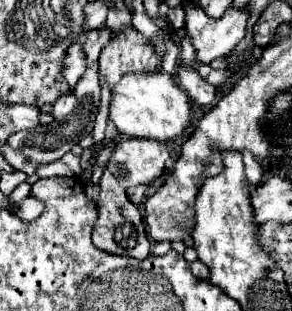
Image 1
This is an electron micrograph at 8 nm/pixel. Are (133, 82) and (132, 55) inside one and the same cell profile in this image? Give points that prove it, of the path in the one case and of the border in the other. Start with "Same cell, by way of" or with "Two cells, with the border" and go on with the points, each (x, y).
Two cells, with the border (112, 89), (122, 80), (122, 77), (124, 77), (124, 75), (127, 75), (129, 72), (151, 73), (160, 69)

